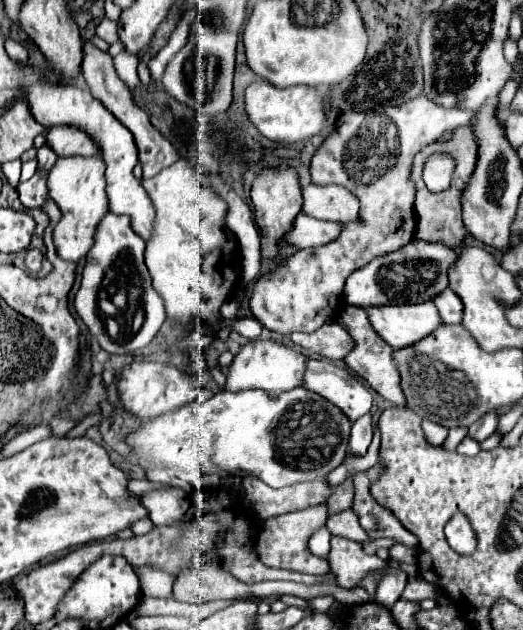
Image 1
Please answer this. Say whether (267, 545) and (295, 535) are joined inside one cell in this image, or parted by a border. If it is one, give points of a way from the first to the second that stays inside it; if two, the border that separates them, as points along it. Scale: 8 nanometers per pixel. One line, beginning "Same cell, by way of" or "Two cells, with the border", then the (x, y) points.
Same cell, by way of (282, 542)

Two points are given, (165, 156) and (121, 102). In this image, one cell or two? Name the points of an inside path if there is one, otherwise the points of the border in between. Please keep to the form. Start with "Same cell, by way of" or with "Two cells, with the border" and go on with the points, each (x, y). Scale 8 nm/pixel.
Same cell, by way of (166, 151), (130, 112)

